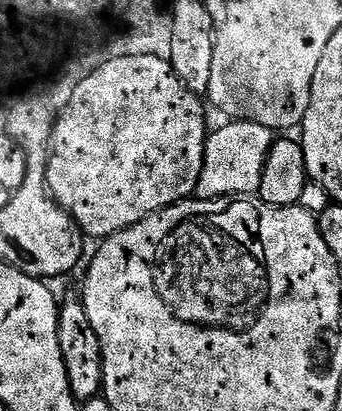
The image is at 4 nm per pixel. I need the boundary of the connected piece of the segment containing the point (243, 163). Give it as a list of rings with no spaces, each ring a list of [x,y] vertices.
[[[225,121],[205,141],[205,164],[195,192],[198,199],[249,197],[260,189],[265,162],[272,149],[275,133],[269,127],[244,121]]]

